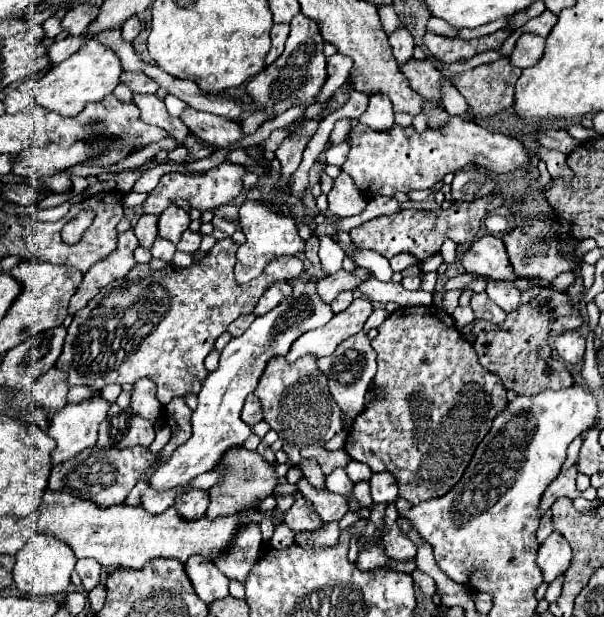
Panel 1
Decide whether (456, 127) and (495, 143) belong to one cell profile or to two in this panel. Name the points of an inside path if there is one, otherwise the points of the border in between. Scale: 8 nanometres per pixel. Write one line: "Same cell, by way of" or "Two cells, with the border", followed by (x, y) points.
Same cell, by way of (476, 140)

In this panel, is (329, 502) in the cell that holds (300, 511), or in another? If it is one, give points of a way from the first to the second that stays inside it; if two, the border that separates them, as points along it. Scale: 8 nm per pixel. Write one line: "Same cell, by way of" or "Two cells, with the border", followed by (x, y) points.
Two cells, with the border (299, 491), (302, 493), (304, 498), (307, 498), (307, 500), (309, 500), (313, 504), (314, 510), (319, 514), (320, 518), (324, 521), (324, 523)

